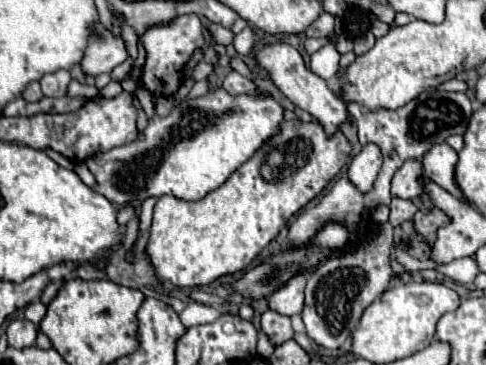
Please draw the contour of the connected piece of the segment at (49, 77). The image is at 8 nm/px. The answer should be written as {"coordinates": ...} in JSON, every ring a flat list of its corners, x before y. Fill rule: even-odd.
{"coordinates":[[57,70,57,72,53,72,53,74,45,74,39,82,41,82,43,96,59,98,59,96,65,96,67,86,69,86,69,82,71,82,71,76,69,76,67,70]]}

